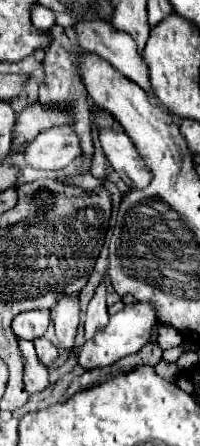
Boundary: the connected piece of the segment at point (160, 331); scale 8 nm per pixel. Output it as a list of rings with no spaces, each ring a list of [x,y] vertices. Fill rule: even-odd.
[[[159,324],[157,326],[157,342],[163,346],[163,350],[167,350],[173,346],[179,346],[183,342],[183,338],[177,328],[167,326],[167,324]]]

